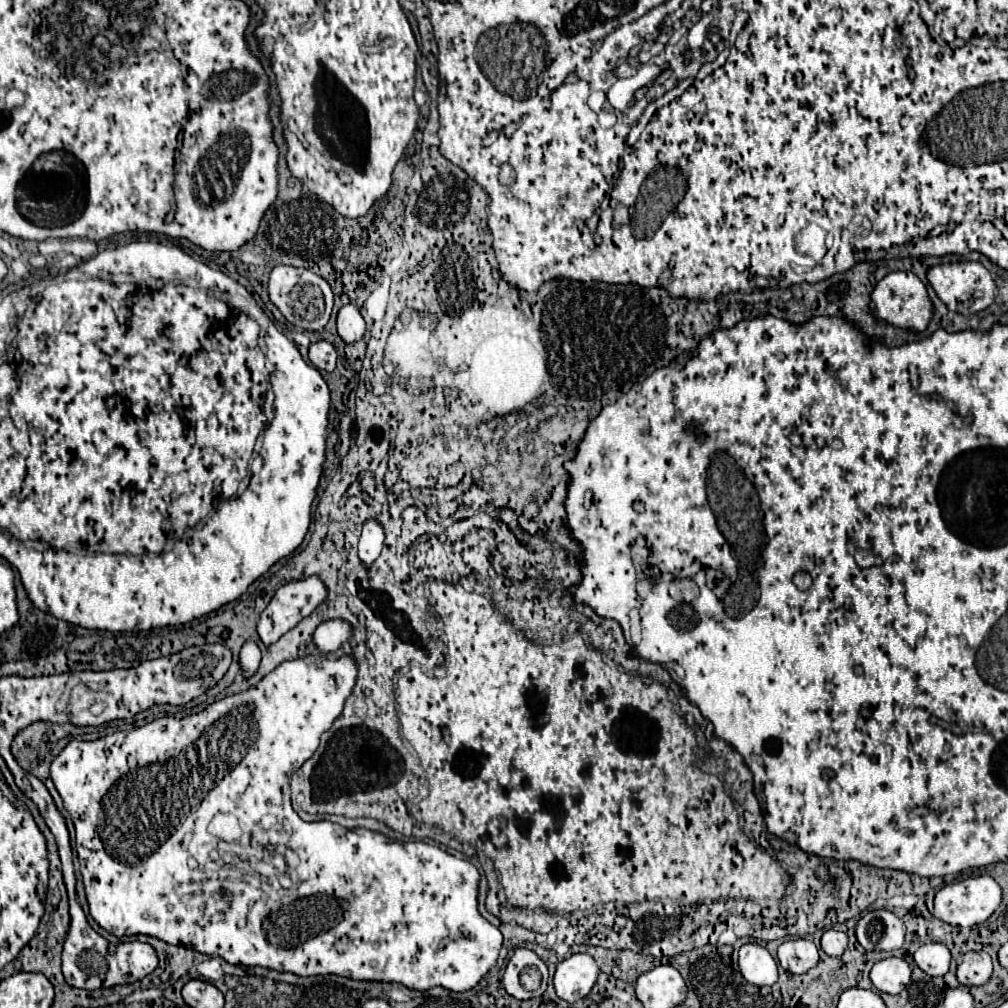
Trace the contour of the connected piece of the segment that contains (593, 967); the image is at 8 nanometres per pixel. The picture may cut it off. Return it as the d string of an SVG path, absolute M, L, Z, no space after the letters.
M573 954L567 960L557 964L553 978L555 992L565 1002L577 1002L585 998L599 974L599 966L589 954Z

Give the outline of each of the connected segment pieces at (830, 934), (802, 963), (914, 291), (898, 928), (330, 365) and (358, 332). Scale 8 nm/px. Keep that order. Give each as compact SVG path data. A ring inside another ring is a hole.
M827 930L821 936L821 948L829 956L841 956L845 952L845 948L847 948L847 934L837 932L837 930Z
M799 938L799 940L787 940L779 946L777 950L779 964L793 972L793 974L803 974L817 966L819 962L819 950L811 940Z
M891 272L891 274L887 274L875 286L875 292L871 294L871 306L873 306L877 318L891 322L893 326L911 328L911 330L917 330L917 332L927 328L931 314L933 314L933 306L929 302L927 288L913 272Z
M873 910L857 922L857 940L865 950L897 950L905 940L905 924L889 910Z
M319 340L319 342L311 344L311 348L309 348L309 360L313 362L313 366L317 370L333 372L335 364L337 364L337 350L327 340Z
M347 304L337 314L337 332L345 342L357 342L365 334L365 320L357 306Z

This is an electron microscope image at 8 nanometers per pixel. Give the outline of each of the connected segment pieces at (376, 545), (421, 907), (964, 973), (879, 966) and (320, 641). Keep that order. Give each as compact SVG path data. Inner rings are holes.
M373 518L365 520L361 542L359 542L359 558L366 566L371 566L380 556L384 540L385 534L381 522L377 522Z
M307 654L305 658L281 662L273 672L263 676L257 686L251 686L249 690L237 692L233 696L225 696L225 698L209 704L199 714L193 714L193 716L187 716L181 720L171 718L171 716L163 716L163 718L153 720L153 722L149 722L141 728L135 728L131 732L115 732L115 734L109 734L109 736L103 736L103 738L97 738L91 742L71 740L59 752L59 756L55 756L55 760L51 764L51 780L63 798L65 810L71 814L71 820L75 824L75 832L77 832L75 848L77 848L77 856L79 856L81 878L85 884L89 912L91 912L93 920L101 928L105 928L109 934L115 934L117 938L133 936L133 934L147 934L147 936L159 938L167 944L193 948L201 954L217 954L223 960L227 960L229 964L263 966L263 968L271 968L271 970L279 970L279 972L291 972L297 976L337 974L337 976L345 976L345 978L357 981L397 982L397 984L403 984L411 990L427 990L433 986L441 986L441 988L447 988L453 992L465 992L465 990L473 988L497 964L497 956L499 956L501 942L503 942L499 928L489 924L479 914L479 904L477 904L479 880L481 880L479 870L471 862L455 858L453 854L447 854L439 846L431 846L427 842L421 842L421 844L399 842L399 840L391 840L389 836L385 836L381 832L373 832L367 828L347 830L347 828L333 824L333 822L327 822L327 820L305 822L299 818L299 814L291 806L291 774L295 774L303 766L303 762L307 762L315 754L315 750L319 748L321 734L327 732L333 726L333 722L343 714L345 700L353 694L357 674L359 674L359 666L357 666L357 658L353 654L343 654L337 660ZM167 794L173 794L169 810L167 810ZM219 812L239 814L241 822L245 822L245 830L247 830L247 824L249 826L259 824L257 828L263 830L261 822L267 816L271 816L277 824L283 826L283 830L287 830L285 832L287 846L291 846L299 854L299 860L301 860L293 872L293 884L289 890L285 890L279 884L279 880L263 878L257 870L247 866L247 862L239 856L225 854L225 852L219 856L217 854L219 838L213 838L213 834L207 836L205 846L203 846L203 848L213 848L213 852L199 852L199 858L203 858L203 860L199 860L199 868L195 868L195 872L191 872L191 868L187 868L187 856L191 856L191 844L195 844L195 840L199 840L199 832L207 832L209 822Z
M967 952L957 966L957 980L963 986L981 986L993 974L993 962L987 952Z
M885 958L873 966L871 982L881 992L899 994L911 982L911 966L903 958Z
M341 619L327 620L315 630L315 644L321 652L335 652L351 636L351 626Z

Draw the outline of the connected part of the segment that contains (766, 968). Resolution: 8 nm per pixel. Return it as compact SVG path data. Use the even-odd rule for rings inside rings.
M757 942L741 946L739 968L743 972L743 978L755 986L771 986L777 980L777 962L769 950Z

